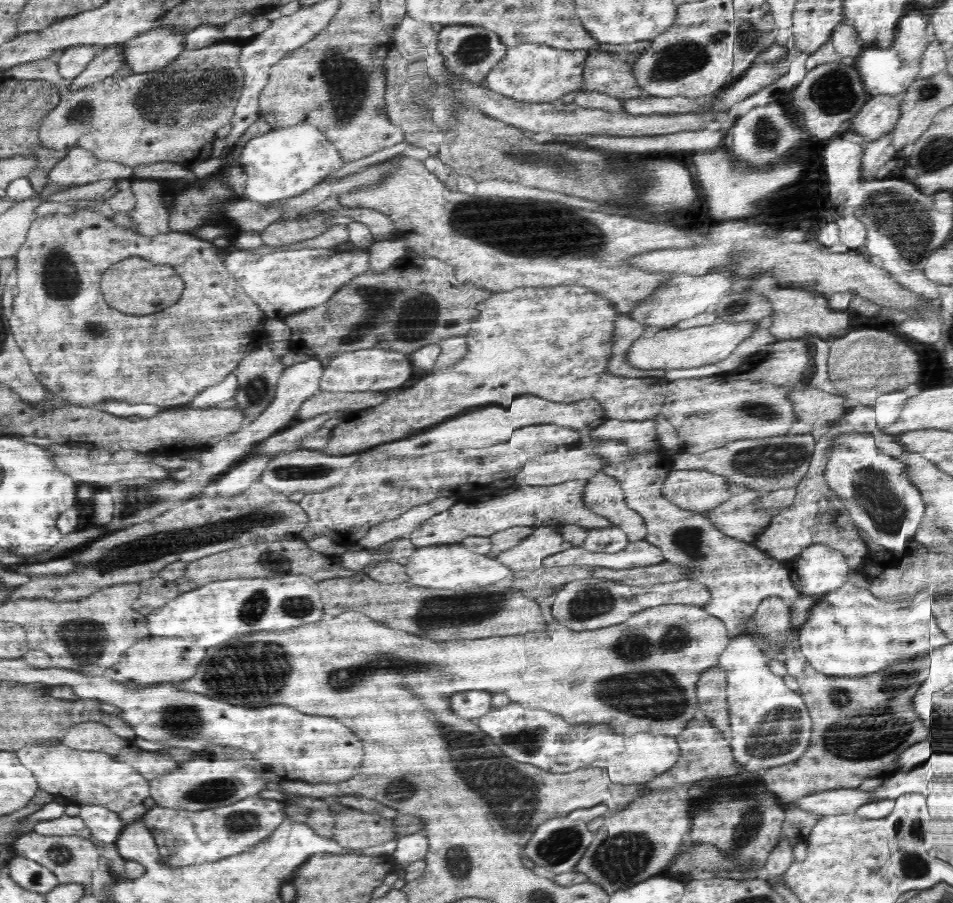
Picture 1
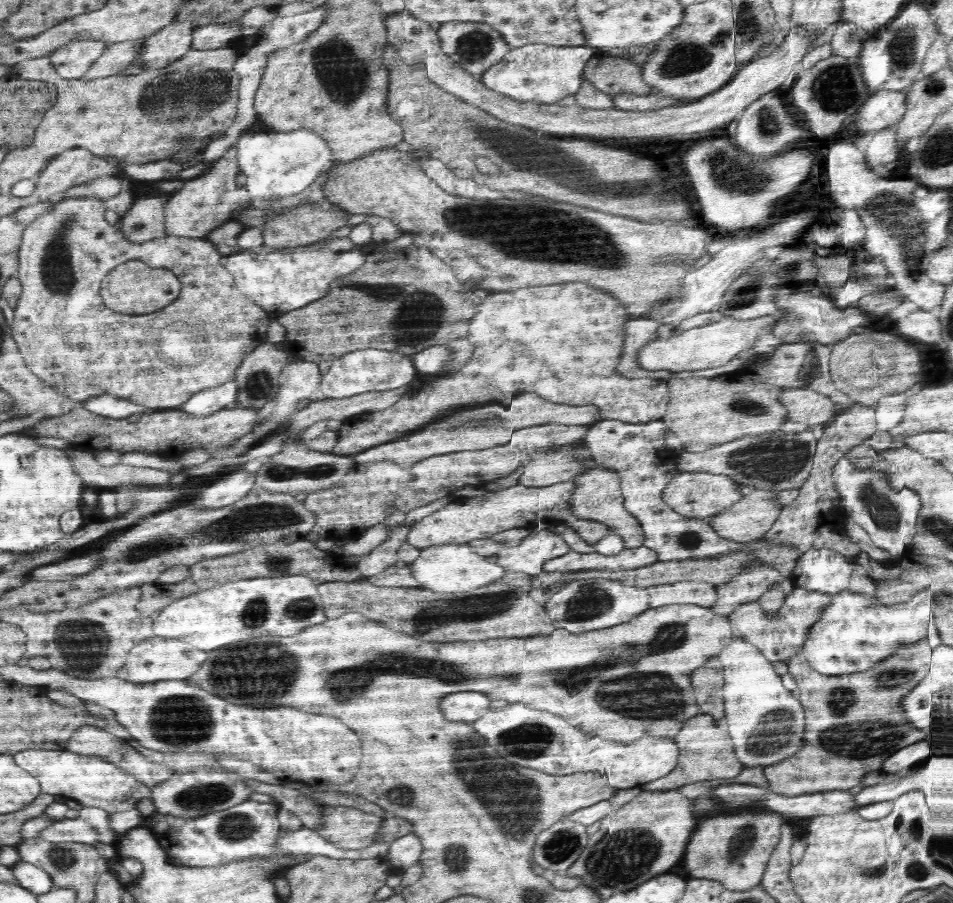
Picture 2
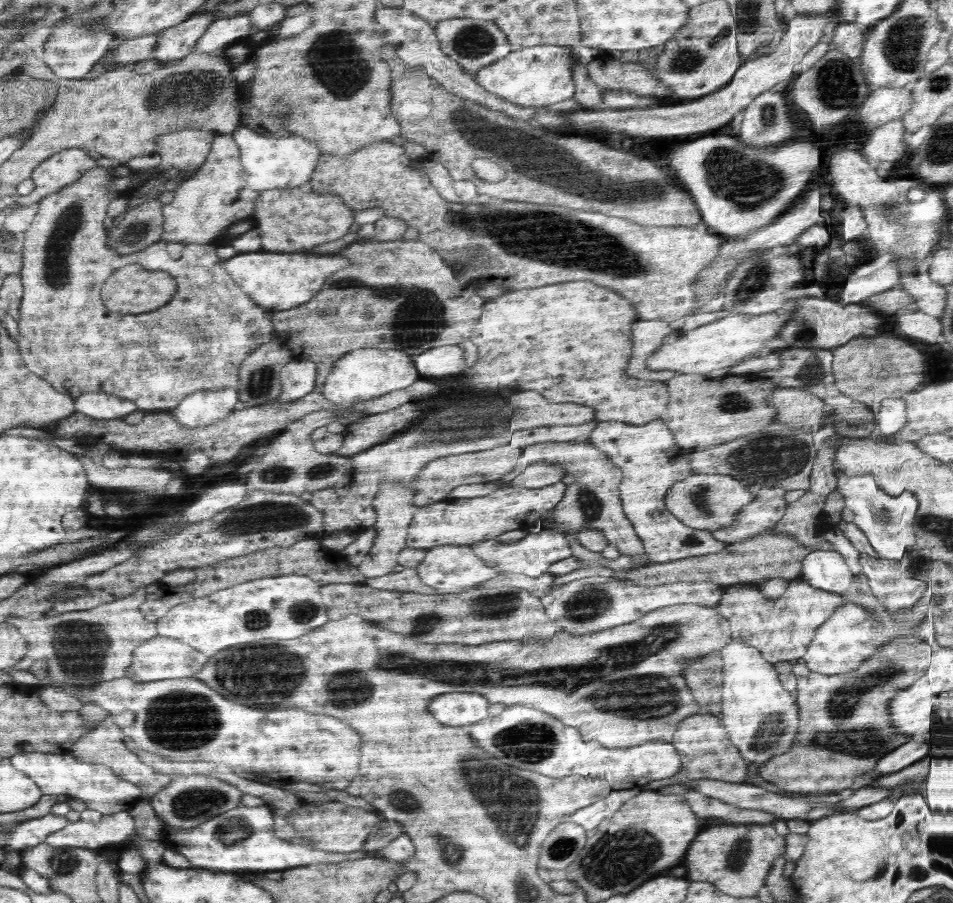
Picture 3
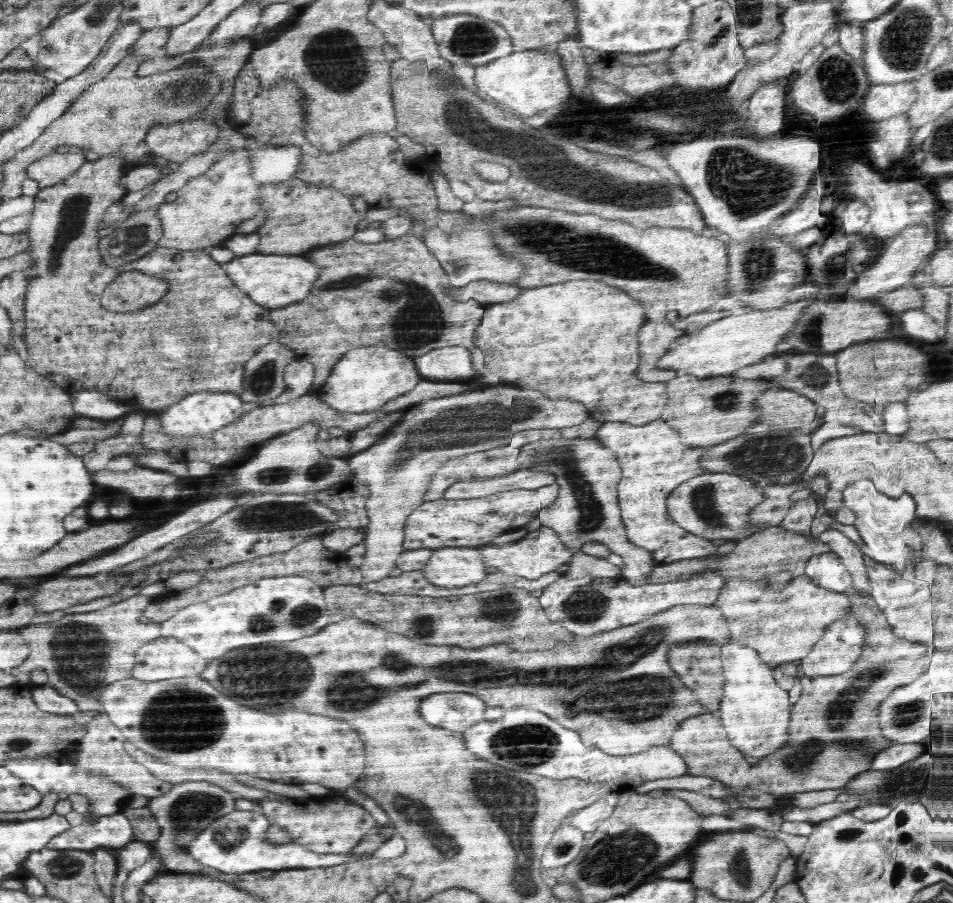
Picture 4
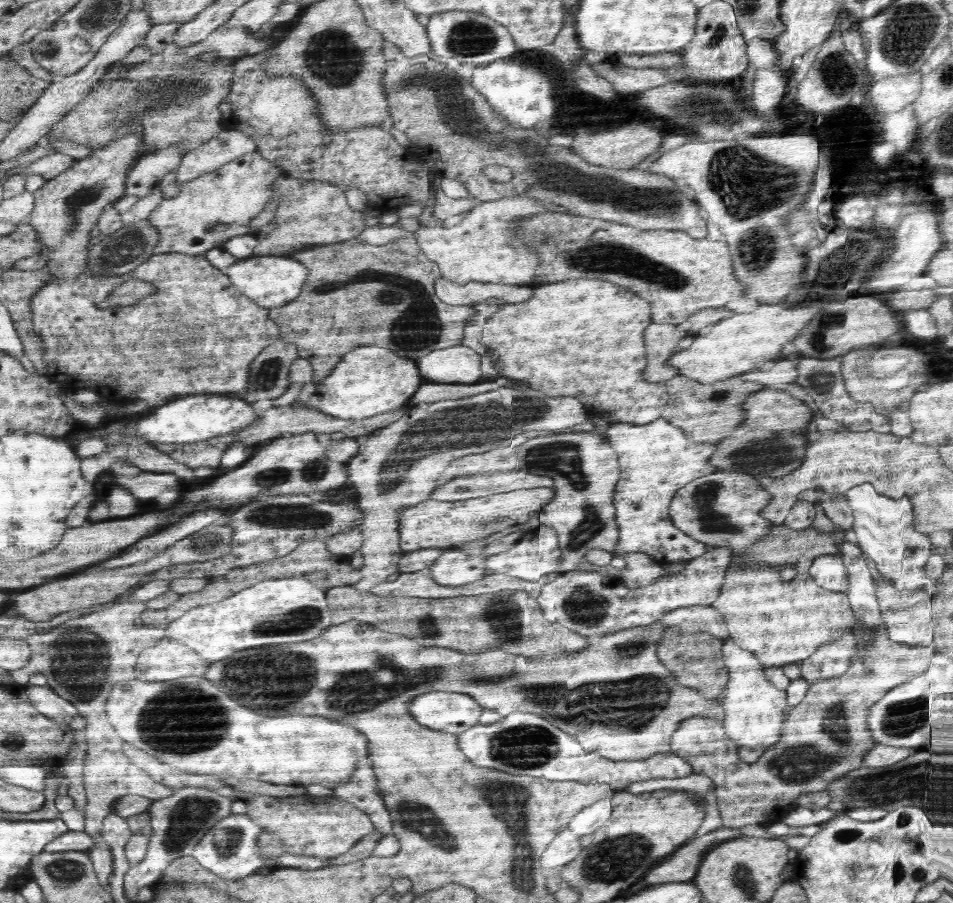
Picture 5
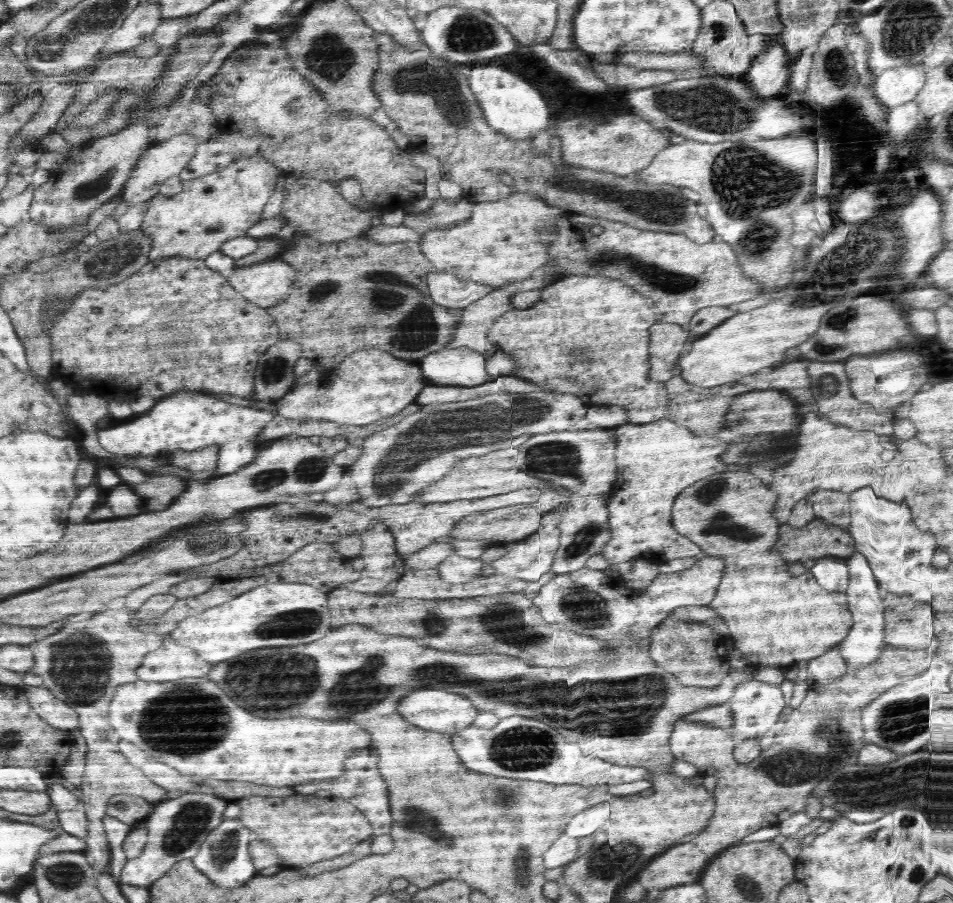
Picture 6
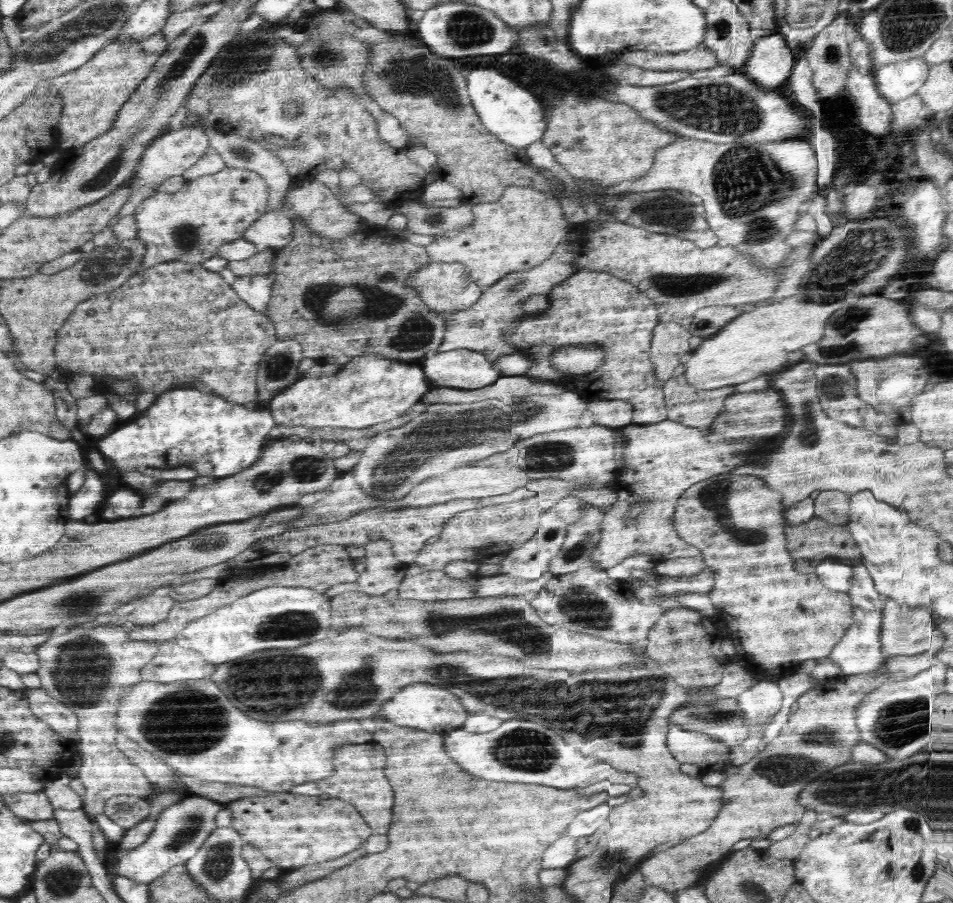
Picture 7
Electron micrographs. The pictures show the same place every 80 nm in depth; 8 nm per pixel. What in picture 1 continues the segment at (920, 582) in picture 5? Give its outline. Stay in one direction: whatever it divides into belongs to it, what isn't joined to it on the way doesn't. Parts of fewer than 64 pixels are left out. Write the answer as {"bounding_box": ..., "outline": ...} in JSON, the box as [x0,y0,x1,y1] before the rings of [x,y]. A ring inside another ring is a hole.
{"bounding_box":[824,432,926,552],"outline":[[[859,432],[838,434],[834,438],[834,446],[828,451],[830,451],[830,460],[824,472],[825,482],[828,482],[830,488],[844,501],[844,506],[848,508],[853,522],[868,533],[872,542],[884,546],[886,550],[904,552],[906,544],[912,541],[914,539],[912,536],[918,532],[916,528],[920,528],[926,506],[922,500],[921,491],[907,479],[905,464],[896,457],[878,450],[872,434]]]}

